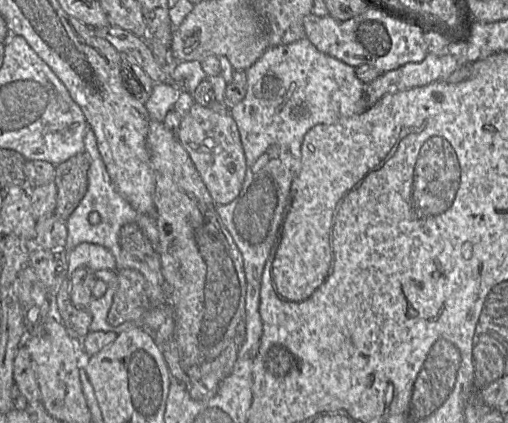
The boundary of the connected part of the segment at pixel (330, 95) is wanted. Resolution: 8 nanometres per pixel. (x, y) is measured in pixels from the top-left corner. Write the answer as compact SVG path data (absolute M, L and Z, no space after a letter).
M306 37L287 45L268 47L266 51L263 53L263 55L245 72L247 76L246 95L242 101L229 108L229 113L231 114L231 116L233 117L233 119L237 124L242 146L244 149L244 154L246 158L245 179L239 195L228 204L217 205L216 211L219 214L223 224L230 232L234 242L236 243L243 257L243 265L244 265L244 272L245 272L245 279L246 279L246 303L245 303L246 334L245 336L248 336L246 352L247 352L247 356L255 357L258 352L261 338L262 338L262 333L263 333L263 325L259 313L260 287L261 287L262 274L268 256L274 246L275 239L277 237L279 223L283 216L283 212L289 196L292 181L300 169L301 145L304 136L309 129L311 129L317 124L321 124L321 123L333 124L342 119L346 119L361 114L369 107L366 103L365 96L364 96L364 90L366 85L363 82L361 82L359 78L356 76L355 67L350 66L344 63L343 61L340 61L334 57L331 57L325 53L320 52Z

